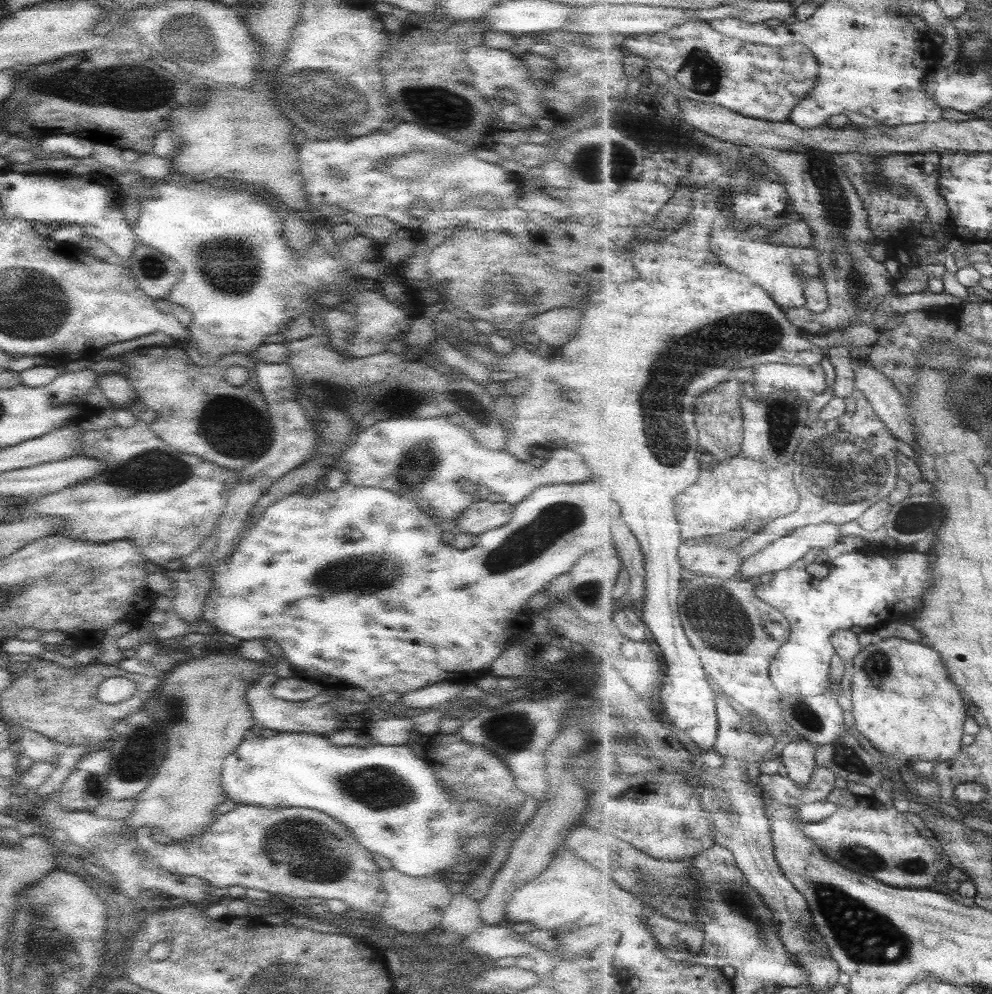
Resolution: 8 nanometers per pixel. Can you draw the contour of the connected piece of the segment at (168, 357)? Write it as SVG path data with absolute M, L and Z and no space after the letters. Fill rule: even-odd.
M154 345L124 353L121 355L121 361L129 368L124 376L133 384L138 399L147 409L156 413L156 419L151 423L152 431L169 447L183 454L200 456L201 459L222 468L240 472L248 464L261 459L273 444L274 426L268 404L260 390L257 366L250 356L236 352L223 356L210 366L200 366L193 363L186 348ZM234 365L244 366L249 370L249 379L241 386L233 386L226 381L226 370Z

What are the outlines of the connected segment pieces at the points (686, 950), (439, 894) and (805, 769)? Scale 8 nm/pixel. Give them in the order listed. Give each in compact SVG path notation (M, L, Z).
M649 911L646 921L651 926L656 941L660 942L660 947L672 960L682 962L704 952L704 944L707 943L704 928L686 925L652 911Z
M394 867L381 869L380 878L386 890L386 903L380 911L380 919L386 926L405 933L426 934L436 926L441 927L442 918L453 896L442 875L436 873L428 877L410 877Z
M798 739L794 743L785 745L781 752L784 762L784 772L801 787L806 787L818 768L817 748L808 739Z

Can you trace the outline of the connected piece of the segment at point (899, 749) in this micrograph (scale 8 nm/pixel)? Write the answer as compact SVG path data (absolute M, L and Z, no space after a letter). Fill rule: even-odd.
M889 638L862 648L855 658L853 686L851 726L885 756L899 760L902 765L913 765L921 760L946 762L956 759L963 751L964 724L970 716L968 706L962 692L952 684L942 656L928 645L903 638Z

